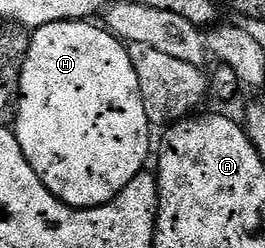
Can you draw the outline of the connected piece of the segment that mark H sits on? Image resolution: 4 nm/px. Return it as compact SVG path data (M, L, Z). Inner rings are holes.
M60 20L57 24L48 24L36 29L29 41L29 55L25 58L25 65L21 71L21 90L19 93L19 109L21 116L29 120L25 124L25 133L20 133L19 139L34 157L41 156L43 163L49 167L48 175L58 180L65 187L63 198L66 203L82 208L98 208L100 204L108 204L115 199L127 185L141 172L146 171L149 155L153 152L153 120L149 117L149 108L145 105L145 92L141 89L141 76L139 64L133 61L133 56L128 52L124 39L118 38L108 27L100 23L84 20Z

